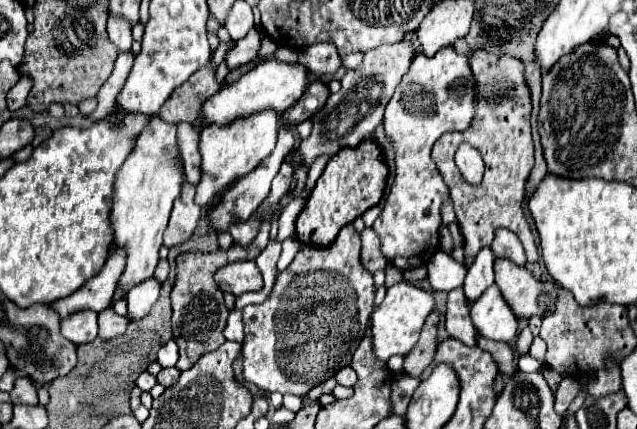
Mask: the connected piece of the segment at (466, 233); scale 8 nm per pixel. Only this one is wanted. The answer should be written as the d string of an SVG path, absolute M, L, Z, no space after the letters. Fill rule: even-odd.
M474 50L468 54L468 62L472 66L472 74L476 80L476 100L474 100L474 118L468 130L464 132L450 132L450 134L442 134L434 148L432 148L432 160L436 162L446 186L450 188L450 198L454 200L454 208L456 208L456 220L460 226L460 232L464 236L464 266L470 268L472 260L476 258L476 254L492 244L494 238L494 230L496 228L510 228L522 242L524 250L526 250L526 258L528 262L538 262L538 252L536 252L536 244L534 244L534 236L532 230L524 218L524 184L526 178L534 166L534 146L532 146L532 134L530 134L530 112L532 112L532 100L530 100L530 88L524 76L524 66L522 62L518 62L518 58L510 58L510 54L496 54L496 52L488 52L488 50ZM462 142L470 142L474 148L480 150L484 164L486 164L486 174L482 178L482 182L478 186L468 184L460 170L456 168L454 162L454 152Z

